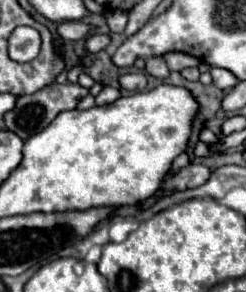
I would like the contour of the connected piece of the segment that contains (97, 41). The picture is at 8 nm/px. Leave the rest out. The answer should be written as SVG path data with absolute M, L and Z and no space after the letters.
M95 34L95 36L89 36L87 38L87 50L89 52L101 52L101 50L105 50L107 46L109 46L109 42L111 42L111 38L107 36L107 34Z

